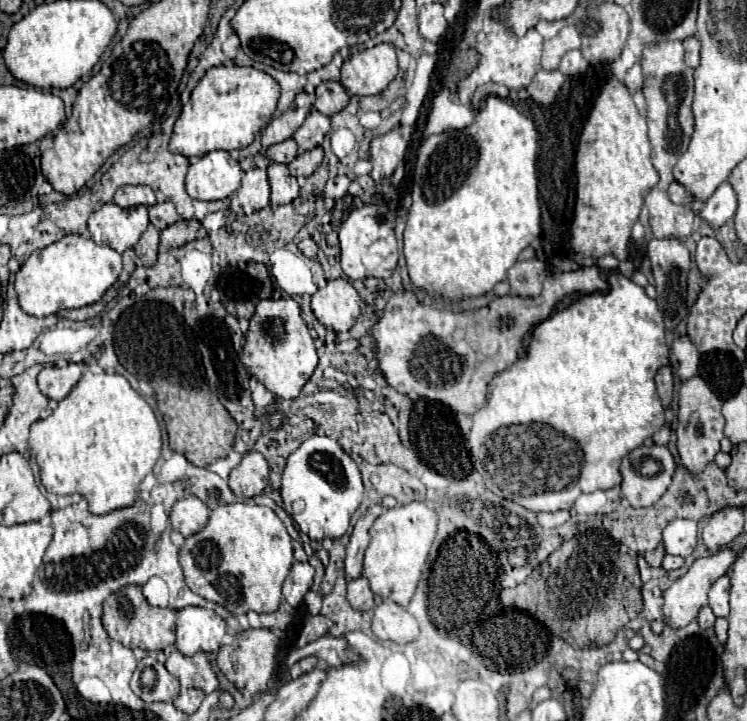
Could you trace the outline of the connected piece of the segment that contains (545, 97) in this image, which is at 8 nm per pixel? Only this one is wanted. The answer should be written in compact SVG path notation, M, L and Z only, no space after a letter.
M540 68L532 80L532 84L528 86L528 94L540 102L540 104L550 104L554 102L558 90L562 88L566 76L560 70L544 70Z

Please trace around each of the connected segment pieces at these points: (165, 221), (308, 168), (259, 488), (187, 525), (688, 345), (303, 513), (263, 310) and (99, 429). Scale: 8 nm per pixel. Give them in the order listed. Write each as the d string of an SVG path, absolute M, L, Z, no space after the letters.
M166 200L166 202L162 202L162 204L150 206L148 212L150 212L150 222L152 222L158 230L164 230L166 226L174 224L176 220L180 220L180 216L178 216L178 212L176 212L176 208L174 208L174 204L172 204L170 200Z
M316 146L312 150L306 150L302 154L298 154L290 164L288 170L292 176L310 176L320 164L322 164L322 148Z
M250 450L242 456L242 462L230 472L228 486L238 498L252 498L264 492L264 488L268 486L268 474L270 468L266 464L266 458L260 452Z
M188 496L178 500L170 510L170 524L174 530L178 530L182 536L190 536L200 532L204 524L208 522L210 510L198 496Z
M682 334L674 338L668 360L670 360L670 366L674 368L676 378L680 380L680 384L684 384L692 376L696 376L698 364L700 364L700 352L692 342L692 338L688 334Z
M314 434L288 456L280 496L284 500L284 510L294 518L298 528L310 536L310 540L340 538L346 534L350 516L362 502L362 474L356 462L340 448L336 440Z
M292 298L260 300L254 316L250 318L250 330L244 336L244 346L238 354L242 366L258 382L266 386L278 398L290 400L300 396L300 390L310 380L318 366L318 354L306 322L300 318L300 306Z
M86 370L80 378L80 382L72 388L72 392L62 400L58 402L56 410L46 418L46 420L38 420L30 426L30 450L32 454L36 456L36 462L40 466L40 480L44 484L44 488L48 492L54 492L54 494L82 494L88 502L90 502L90 512L96 512L96 514L104 514L104 512L112 512L116 508L124 508L128 504L134 504L134 498L136 498L136 490L142 482L142 478L146 474L152 472L158 456L160 456L160 450L162 450L162 438L160 438L160 426L158 426L158 420L152 412L152 408L148 406L148 402L128 384L128 380L120 374L106 374L106 372L100 372L100 374L94 374L90 370Z

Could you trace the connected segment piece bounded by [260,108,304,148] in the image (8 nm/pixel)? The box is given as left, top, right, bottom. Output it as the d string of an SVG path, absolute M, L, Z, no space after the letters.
M288 108L280 118L272 120L264 132L262 132L262 146L268 148L272 144L278 144L278 142L284 142L286 138L290 138L294 134L294 130L304 122L304 114L298 112L298 108Z

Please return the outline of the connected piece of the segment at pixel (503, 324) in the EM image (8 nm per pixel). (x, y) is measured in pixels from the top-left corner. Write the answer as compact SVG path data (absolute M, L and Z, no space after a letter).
M596 266L550 274L540 296L502 296L480 310L442 310L420 302L412 290L398 290L386 302L380 320L370 328L370 336L376 342L374 354L378 370L386 382L402 394L414 392L422 398L444 402L456 414L474 414L486 400L492 376L518 360L524 334L548 318L558 300L572 292L592 294L606 290L608 282Z

